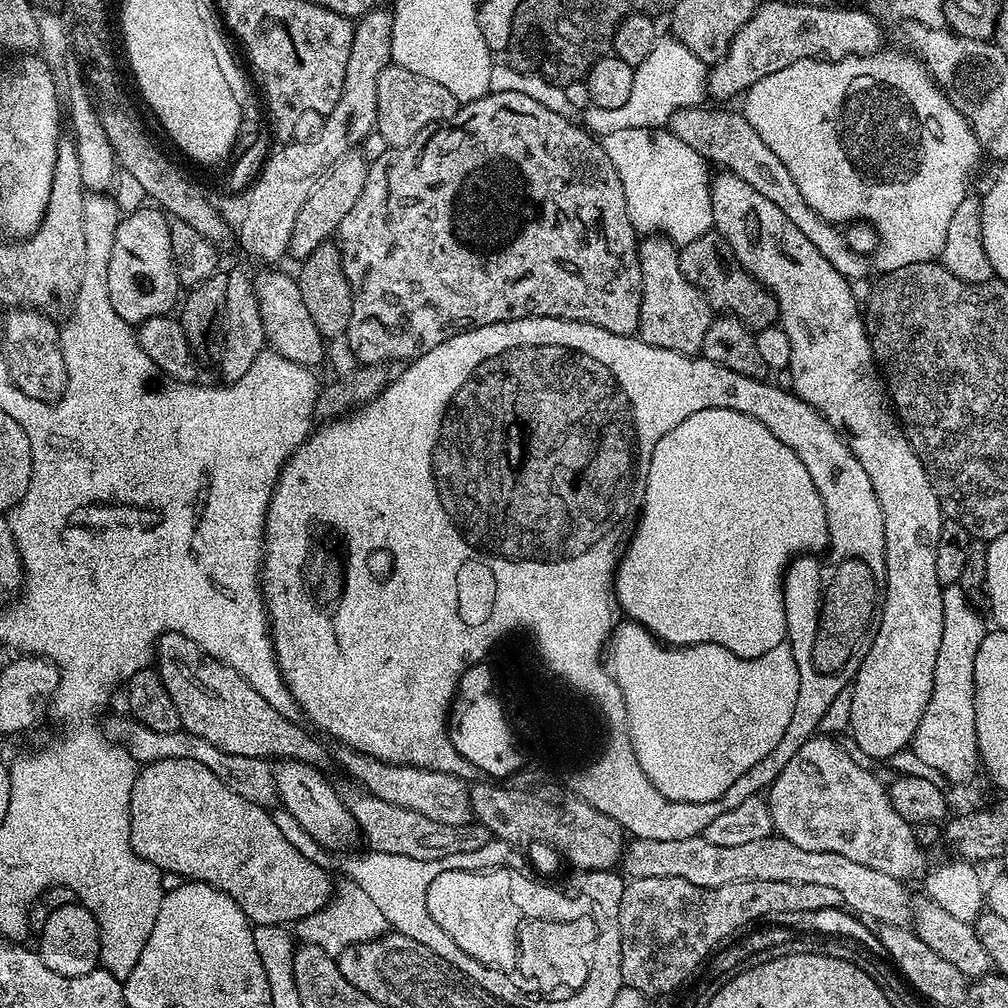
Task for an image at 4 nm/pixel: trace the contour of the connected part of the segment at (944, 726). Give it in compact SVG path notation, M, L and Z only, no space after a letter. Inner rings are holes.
M950 584L942 594L942 646L938 646L938 662L934 662L934 690L930 694L930 702L926 706L926 714L922 714L922 722L918 722L918 730L914 730L910 749L918 758L926 762L932 769L938 770L945 781L951 784L968 784L976 776L976 768L981 767L980 751L976 745L976 723L974 722L974 658L978 655L978 646L982 646L982 638L986 631L984 620L975 612L973 601L968 599L959 584Z

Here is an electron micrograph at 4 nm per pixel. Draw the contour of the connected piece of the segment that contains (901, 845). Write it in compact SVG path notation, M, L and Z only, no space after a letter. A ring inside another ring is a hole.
M817 734L811 740L805 742L802 750L798 750L798 754L794 754L794 758L790 758L790 762L786 762L782 774L778 774L778 778L774 778L774 782L766 790L766 799L775 835L794 842L794 846L802 846L802 850L826 850L826 854L843 854L846 858L858 862L861 866L870 866L870 870L882 870L882 874L890 874L895 880L911 881L911 876L916 876L921 871L920 876L925 871L924 856L926 856L926 852L925 849L920 848L915 840L913 825L908 824L906 818L902 818L902 814L898 814L898 810L894 810L887 791L883 787L880 789L880 780L876 777L877 773L870 769L862 769L846 754L846 750L836 740L835 742L832 740L835 739L824 734Z

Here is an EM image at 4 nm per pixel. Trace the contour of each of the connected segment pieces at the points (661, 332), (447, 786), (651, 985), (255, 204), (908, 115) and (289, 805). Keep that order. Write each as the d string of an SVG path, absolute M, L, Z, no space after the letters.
M648 234L639 241L640 269L642 270L642 306L640 307L639 339L658 346L662 350L674 350L684 356L700 352L702 338L706 338L706 330L712 325L714 309L708 305L708 300L697 290L696 285L682 274L682 266L677 245L671 240L659 235Z
M337 747L335 759L344 764L352 764L353 776L365 784L369 795L402 809L415 810L434 822L458 826L471 823L473 819L471 791L467 783L454 774L432 772L428 768L414 768L409 764L387 764L373 756L364 756L350 748Z
M638 878L629 879L622 890L622 904L619 907L618 930L620 931L620 941L622 942L622 978L625 985L634 990L638 990L646 998L655 998L658 996L667 996L675 993L675 988L680 988L696 971L701 971L700 963L707 961L739 928L744 928L747 924L752 924L755 920L760 920L763 916L796 916L799 912L809 914L812 911L830 910L831 908L840 908L844 899L838 890L831 886L817 886L811 882L730 882L726 886L714 886L713 888L703 888L694 886L694 882L686 882L686 878Z
M387 7L376 8L372 12L368 12L365 16L359 17L355 21L352 29L352 45L350 46L350 62L346 62L346 82L342 82L342 98L338 98L338 106L334 106L334 110L330 110L330 114L324 118L324 129L322 134L318 134L318 138L313 140L298 140L295 142L284 142L279 146L273 147L268 154L268 158L261 165L260 171L256 173L255 179L251 183L251 187L246 192L248 201L244 204L244 217L240 220L240 244L244 247L244 252L248 256L265 256L266 259L272 260L275 256L285 255L288 252L288 243L292 237L294 230L294 218L298 218L298 210L302 210L302 205L306 203L306 198L310 198L310 190L314 190L314 186L318 186L320 179L327 174L330 169L349 152L359 149L367 138L374 131L376 126L376 114L378 112L378 74L382 74L382 70L386 70L388 65L392 63L392 13Z
M881 50L870 56L848 56L845 60L794 62L794 66L785 66L775 74L766 74L762 82L754 82L754 86L750 86L742 96L744 117L750 122L750 126L754 126L754 130L758 130L758 134L762 134L762 142L766 142L766 146L770 146L770 150L774 150L774 154L782 158L786 170L790 170L790 178L798 182L802 198L806 198L806 202L815 212L837 226L844 226L847 220L865 220L872 224L877 238L880 239L880 245L876 248L876 260L874 256L874 268L875 271L877 268L877 273L880 274L902 270L902 266L918 262L935 261L939 257L946 242L946 230L950 228L950 218L954 218L954 210L958 210L965 196L969 195L968 179L971 178L980 156L982 157L980 143L968 119L951 104L915 55L907 55Z
M283 760L275 765L276 794L283 811L298 821L299 826L314 838L319 847L336 850L342 842L356 838L358 829L352 809L334 789L328 785L329 777L319 769L304 764L301 760Z

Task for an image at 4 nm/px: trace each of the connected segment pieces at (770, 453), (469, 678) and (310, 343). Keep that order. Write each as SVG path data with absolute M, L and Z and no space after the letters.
M732 406L707 408L698 410L698 414L690 414L686 422L678 422L678 426L674 426L670 434L663 436L658 446L654 446L644 491L644 507L622 552L623 559L625 556L628 564L621 563L618 568L618 592L619 595L620 592L624 595L625 606L636 612L635 623L645 625L648 631L665 645L717 644L726 646L726 650L749 660L751 656L760 656L763 652L774 650L774 646L785 643L788 627L784 609L784 574L789 564L801 554L820 554L823 548L825 551L828 547L828 522L824 499L818 486L814 486L814 478L810 478L806 466L802 466L798 454L790 450L790 446L778 442L778 438L770 434L765 424L750 418L745 412Z
M475 668L462 677L460 700L457 701L456 716L450 721L455 749L466 758L479 773L492 780L512 775L521 770L523 758L516 751L512 735L504 722L496 691L493 691L492 676L484 668Z
M268 272L265 276L256 276L256 297L258 308L262 310L262 330L264 339L270 345L271 351L282 358L290 358L290 362L298 362L303 368L315 369L316 364L324 364L326 360L326 340L320 335L318 326L314 326L314 318L306 311L306 302L302 298L299 279L295 275L287 276L284 272Z

